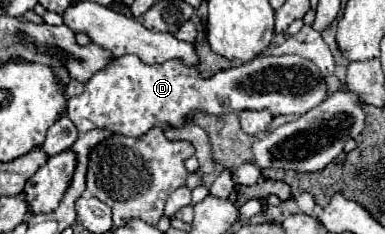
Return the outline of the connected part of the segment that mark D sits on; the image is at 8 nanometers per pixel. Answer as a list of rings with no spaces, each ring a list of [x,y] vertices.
[[[123,55],[115,59],[113,63],[109,63],[105,69],[101,69],[99,73],[95,73],[91,81],[85,85],[83,95],[67,101],[67,115],[77,125],[79,133],[101,127],[101,129],[109,129],[111,133],[121,133],[127,137],[141,137],[153,125],[161,125],[163,129],[167,125],[183,125],[197,109],[211,113],[211,115],[243,111],[243,109],[269,109],[273,115],[287,115],[287,113],[303,115],[309,109],[317,107],[321,101],[325,101],[325,97],[327,97],[327,85],[317,65],[297,55],[257,57],[241,67],[219,71],[211,79],[201,79],[195,67],[187,67],[177,59],[165,61],[163,65],[145,65],[135,55]]]

